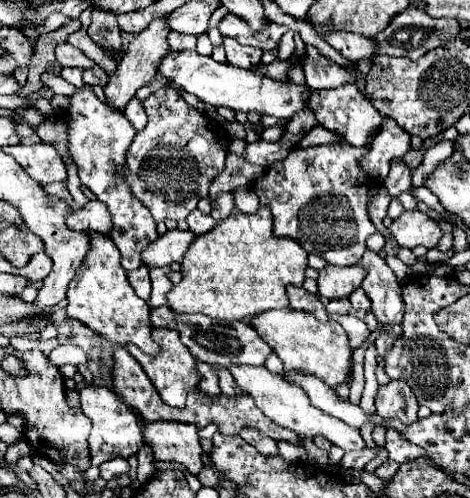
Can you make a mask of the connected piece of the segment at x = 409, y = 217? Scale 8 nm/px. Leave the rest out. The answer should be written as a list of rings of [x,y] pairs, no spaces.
[[[419,208],[403,210],[403,214],[397,220],[393,220],[389,228],[401,248],[415,248],[415,246],[437,248],[437,242],[443,236],[439,224]]]

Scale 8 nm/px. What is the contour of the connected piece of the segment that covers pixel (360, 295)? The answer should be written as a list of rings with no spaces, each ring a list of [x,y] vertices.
[[[357,288],[357,290],[349,296],[349,302],[353,304],[355,310],[363,310],[363,312],[367,312],[367,310],[371,308],[371,300],[367,298],[367,294],[365,294],[363,288]]]

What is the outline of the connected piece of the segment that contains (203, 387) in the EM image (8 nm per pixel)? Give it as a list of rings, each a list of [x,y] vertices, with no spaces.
[[[209,366],[209,378],[203,378],[199,380],[199,390],[209,394],[209,396],[215,396],[219,394],[219,380],[217,380],[217,368],[211,368]]]

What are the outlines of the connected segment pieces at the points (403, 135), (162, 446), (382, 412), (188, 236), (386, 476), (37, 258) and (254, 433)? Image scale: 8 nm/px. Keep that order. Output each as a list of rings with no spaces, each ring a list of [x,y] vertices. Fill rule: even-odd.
[[[383,118],[380,132],[369,154],[363,156],[359,166],[363,166],[363,170],[371,174],[371,178],[375,178],[377,182],[383,182],[389,174],[391,160],[395,156],[403,156],[409,150],[409,140],[411,136],[396,122],[393,122],[393,118]]]
[[[153,422],[143,430],[145,442],[151,444],[155,458],[165,462],[179,462],[191,474],[199,476],[203,470],[203,450],[199,444],[199,428],[181,422]]]
[[[403,380],[379,386],[379,392],[375,396],[375,406],[377,414],[383,418],[397,418],[405,424],[417,420],[417,408],[419,408],[417,398]]]
[[[179,228],[169,230],[143,250],[141,260],[149,268],[181,262],[181,258],[185,256],[185,252],[193,240],[195,240],[195,234],[191,230],[185,230],[185,232]]]
[[[387,460],[387,462],[383,462],[383,464],[381,464],[381,466],[375,470],[375,476],[377,476],[379,480],[389,482],[389,480],[391,480],[391,476],[393,476],[397,470],[399,470],[399,464],[397,464],[397,462]]]
[[[39,252],[39,254],[35,254],[35,256],[31,258],[31,262],[29,262],[25,268],[21,268],[21,270],[17,270],[17,272],[23,274],[25,278],[29,278],[31,282],[41,282],[41,280],[47,278],[47,274],[51,272],[51,260],[47,258],[45,252]]]
[[[247,428],[247,430],[239,432],[239,434],[241,434],[251,446],[255,446],[261,454],[279,454],[277,442],[271,440],[271,438],[267,438],[265,434],[259,434],[259,430],[251,430],[251,428]]]

